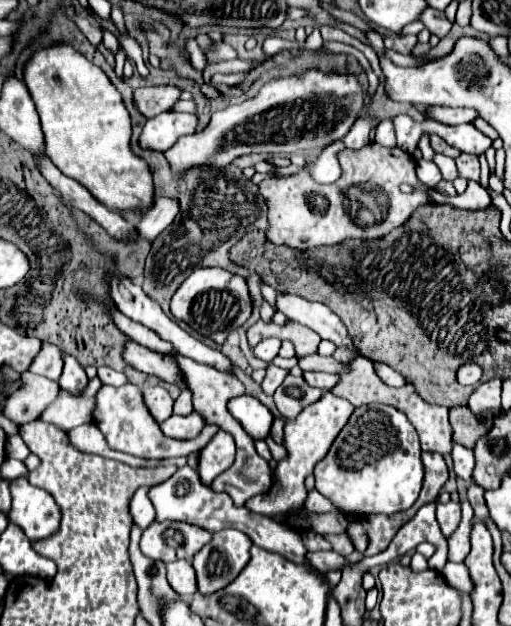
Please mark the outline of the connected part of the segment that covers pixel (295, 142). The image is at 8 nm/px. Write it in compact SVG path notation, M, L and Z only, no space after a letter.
M309 68L301 74L273 78L261 86L257 96L215 112L205 130L183 136L165 156L179 176L187 168L201 164L225 168L237 156L251 152L313 154L345 138L363 108L363 98L363 86L353 72L323 72L319 68Z

